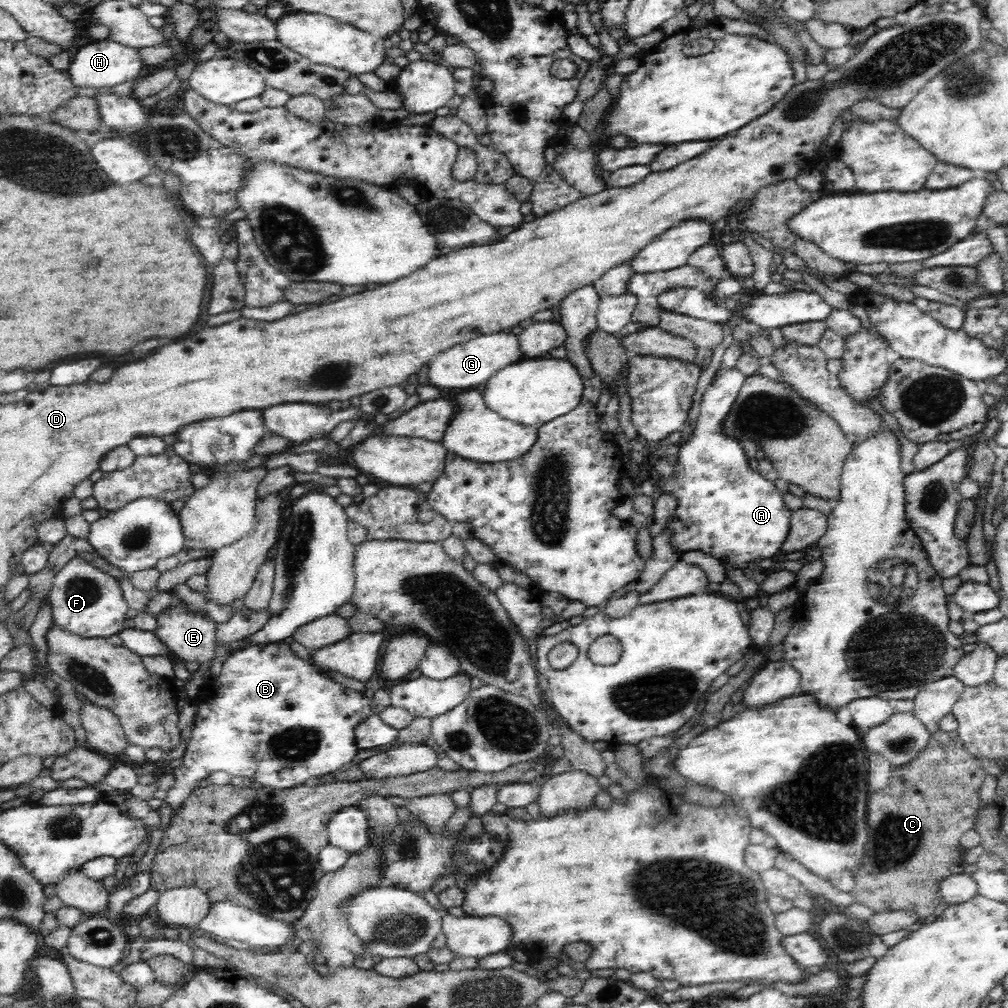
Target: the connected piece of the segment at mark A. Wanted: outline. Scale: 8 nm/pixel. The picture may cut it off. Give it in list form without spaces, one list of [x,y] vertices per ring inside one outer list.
[[[734,367],[722,371],[706,389],[702,396],[700,415],[695,423],[694,434],[679,448],[678,464],[674,466],[676,474],[670,477],[663,475],[658,480],[657,487],[657,495],[670,493],[678,501],[676,508],[668,516],[668,522],[664,528],[672,532],[670,538],[672,548],[676,553],[704,552],[720,562],[730,560],[740,570],[749,568],[750,562],[758,557],[768,559],[780,555],[781,547],[790,533],[792,519],[792,510],[786,507],[783,495],[774,482],[750,468],[740,440],[724,434],[723,424],[746,377],[738,370],[738,367]]]

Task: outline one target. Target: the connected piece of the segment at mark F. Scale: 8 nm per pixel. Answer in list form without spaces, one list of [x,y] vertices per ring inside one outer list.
[[[74,557],[54,577],[48,595],[53,621],[58,629],[73,635],[91,638],[104,638],[121,633],[126,622],[129,607],[124,599],[118,578],[92,566],[82,558]]]

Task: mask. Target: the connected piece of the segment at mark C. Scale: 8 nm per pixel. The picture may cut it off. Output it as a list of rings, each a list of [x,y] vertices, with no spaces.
[[[936,730],[928,746],[914,760],[893,767],[886,788],[869,795],[866,811],[868,842],[860,858],[860,866],[854,872],[854,888],[851,892],[856,902],[874,912],[898,909],[913,910],[918,918],[932,913],[938,904],[938,886],[947,876],[965,872],[962,865],[964,850],[960,848],[960,837],[972,829],[974,814],[980,809],[979,792],[987,776],[981,761],[974,758],[961,741],[959,732]]]

